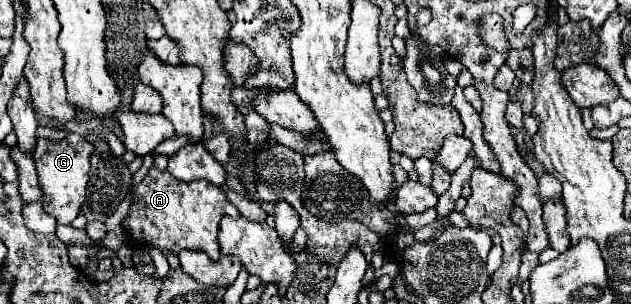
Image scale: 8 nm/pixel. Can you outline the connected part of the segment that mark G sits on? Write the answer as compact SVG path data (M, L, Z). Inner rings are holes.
M70 133L62 141L48 141L48 139L36 141L34 161L40 177L40 187L44 189L44 201L42 201L44 211L56 217L56 221L62 225L70 225L80 213L80 205L84 203L84 197L86 197L92 151L94 151L94 145L78 133Z

